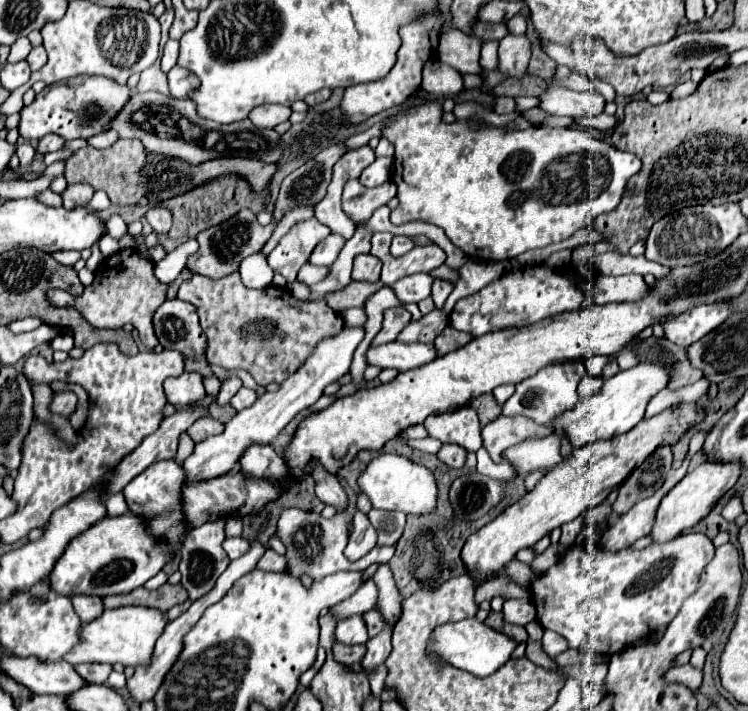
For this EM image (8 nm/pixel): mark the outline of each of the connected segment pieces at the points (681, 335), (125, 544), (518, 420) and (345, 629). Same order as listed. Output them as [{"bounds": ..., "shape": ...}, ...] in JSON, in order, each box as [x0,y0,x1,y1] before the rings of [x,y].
[{"bounds":[664,302,732,348],"shape":[[[716,302],[708,306],[696,306],[676,318],[670,318],[664,324],[666,338],[682,348],[688,348],[690,344],[698,342],[702,336],[706,336],[710,330],[718,328],[732,310],[728,308],[730,302]]]},{"bounds":[50,514,178,596],"shape":[[[136,514],[112,516],[112,518],[100,520],[98,524],[94,524],[92,528],[88,528],[86,532],[82,532],[78,538],[74,538],[68,544],[66,552],[62,554],[62,558],[56,562],[56,566],[52,570],[50,582],[52,582],[52,588],[64,596],[72,596],[72,594],[90,594],[90,596],[126,594],[126,592],[132,592],[132,590],[144,586],[146,580],[156,576],[156,572],[160,572],[164,568],[164,564],[168,564],[174,558],[176,552],[178,552],[178,548],[174,544],[170,544],[168,540],[154,538],[148,532],[144,518],[140,518]]]},{"bounds":[482,416,552,464],"shape":[[[498,416],[496,420],[492,420],[482,428],[482,440],[490,458],[498,464],[506,448],[516,446],[532,436],[548,436],[550,432],[552,428],[538,426],[536,422],[524,416],[510,416],[510,418]]]},{"bounds":[336,616,368,644],"shape":[[[352,616],[348,620],[342,620],[336,626],[336,642],[342,644],[366,644],[368,634],[366,634],[366,624],[362,616]]]}]

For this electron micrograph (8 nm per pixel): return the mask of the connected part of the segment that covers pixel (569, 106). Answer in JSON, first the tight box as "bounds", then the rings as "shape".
{"bounds":[540,84,606,116],"shape":[[[552,84],[546,94],[540,96],[540,108],[556,116],[598,116],[604,112],[606,100],[598,92],[574,92],[564,86]]]}

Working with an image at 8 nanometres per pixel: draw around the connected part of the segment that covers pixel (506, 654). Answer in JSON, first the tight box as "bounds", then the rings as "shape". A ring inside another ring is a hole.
{"bounds":[426,618,516,678],"shape":[[[468,618],[468,620],[438,626],[430,636],[426,654],[430,660],[434,660],[436,666],[450,664],[454,668],[468,670],[470,674],[482,678],[482,676],[490,676],[502,664],[506,664],[510,660],[510,654],[514,648],[516,648],[516,642],[512,638],[508,638],[506,634],[500,634],[500,632],[484,626],[484,622],[478,622],[476,618]]]}

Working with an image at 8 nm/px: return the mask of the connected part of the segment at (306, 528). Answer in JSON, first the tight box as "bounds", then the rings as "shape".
{"bounds":[278,480,394,580],"shape":[[[340,480],[348,492],[350,504],[342,514],[336,514],[332,518],[322,518],[320,514],[310,514],[306,510],[298,510],[298,508],[288,508],[282,512],[280,520],[278,520],[278,534],[280,540],[286,546],[286,560],[288,560],[288,572],[292,576],[300,576],[302,572],[310,574],[314,580],[320,580],[332,572],[340,572],[340,570],[366,570],[366,562],[378,562],[384,564],[392,558],[394,554],[394,546],[376,546],[370,554],[366,554],[362,560],[358,562],[348,562],[344,556],[344,548],[346,548],[346,534],[348,534],[348,522],[352,520],[352,514],[356,512],[356,492],[352,488],[346,486],[346,480]]]}

